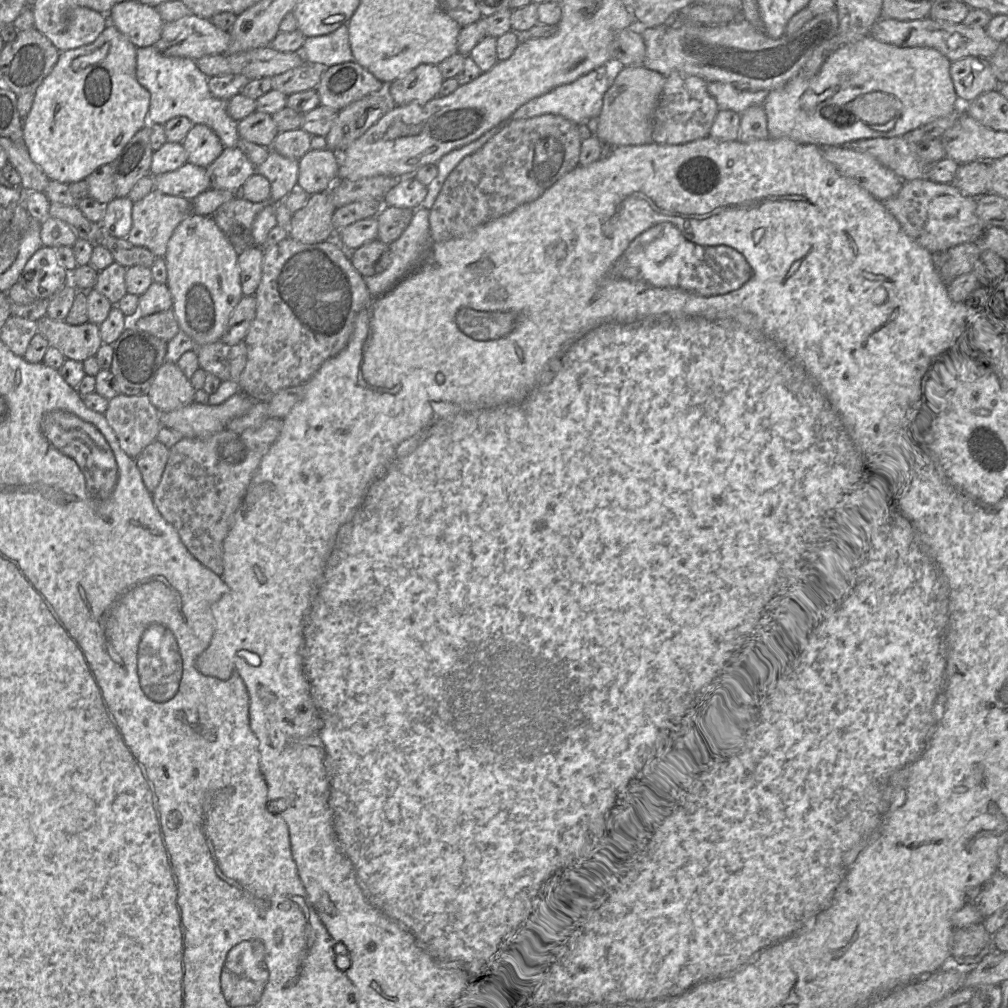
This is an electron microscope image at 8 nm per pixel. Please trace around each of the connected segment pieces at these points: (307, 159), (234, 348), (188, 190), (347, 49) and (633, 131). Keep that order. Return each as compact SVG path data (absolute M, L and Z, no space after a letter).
M327 147L309 150L298 162L297 188L309 195L328 191L337 180L340 156Z
M216 341L197 347L196 351L200 368L221 381L239 382L247 362L247 346L244 341L236 345Z
M185 163L177 170L153 177L154 189L167 194L193 200L200 193L211 188L206 168Z
M343 24L327 35L307 37L301 53L307 63L323 68L353 61L348 26Z
M644 66L616 69L613 72L612 84L603 96L597 115L598 127L595 136L601 144L608 143L619 147L651 143L654 112L664 83L663 75Z

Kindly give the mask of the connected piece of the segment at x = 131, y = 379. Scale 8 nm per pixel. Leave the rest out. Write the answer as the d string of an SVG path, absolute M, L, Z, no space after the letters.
M129 323L111 345L113 357L109 370L114 376L117 392L127 396L148 394L157 371L166 361L167 342Z

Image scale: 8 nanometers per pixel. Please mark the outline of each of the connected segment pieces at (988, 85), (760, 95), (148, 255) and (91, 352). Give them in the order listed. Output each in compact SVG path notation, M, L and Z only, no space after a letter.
M966 57L950 65L950 75L960 103L968 103L979 95L997 90L1001 85L987 59Z
M708 82L707 90L716 100L719 110L732 110L739 114L751 106L762 105L770 92L741 90L723 82Z
M101 229L99 245L107 248L114 261L125 268L145 266L150 268L157 257L147 248L135 246L126 238L116 238Z
M45 315L37 321L37 326L49 345L57 348L66 359L83 363L95 356L103 344L99 325L91 322L70 325L65 320L53 320Z

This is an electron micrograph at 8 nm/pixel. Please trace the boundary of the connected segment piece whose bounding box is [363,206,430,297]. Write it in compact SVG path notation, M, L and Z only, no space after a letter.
M420 206L413 210L412 218L401 235L389 245L390 264L380 273L363 277L372 297L379 297L403 280L409 273L416 272L424 254L430 248L429 209Z

